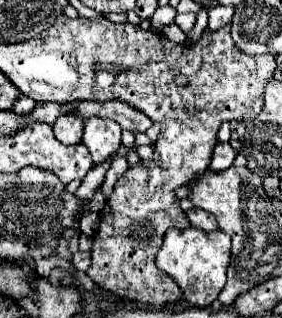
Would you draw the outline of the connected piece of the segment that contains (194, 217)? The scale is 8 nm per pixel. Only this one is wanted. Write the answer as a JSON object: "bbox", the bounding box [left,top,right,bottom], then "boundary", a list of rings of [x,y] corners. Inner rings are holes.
{"bbox":[187,209,217,231],"boundary":[[[189,209],[187,211],[187,219],[189,219],[189,223],[193,225],[193,227],[199,227],[199,229],[203,229],[203,231],[213,231],[213,229],[217,229],[217,221],[213,219],[213,215],[209,215],[207,211],[201,211],[201,209]]]}

